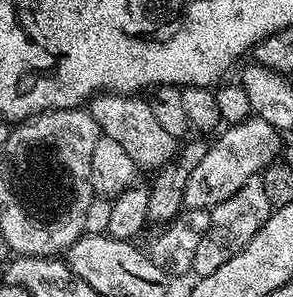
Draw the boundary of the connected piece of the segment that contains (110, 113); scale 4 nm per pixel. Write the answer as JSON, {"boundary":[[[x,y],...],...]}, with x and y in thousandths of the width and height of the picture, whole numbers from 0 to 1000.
{"boundary":[[[338,313],[304,337],[300,370],[311,394],[324,401],[328,421],[338,424],[345,451],[382,461],[382,475],[423,488],[437,529],[451,529],[451,542],[471,566],[515,562],[515,569],[536,569],[590,539],[614,505],[614,481],[611,471],[594,471],[590,448],[539,404],[536,380],[522,374],[529,364],[498,333],[491,340],[485,330],[481,316],[392,320],[386,313]]]}

